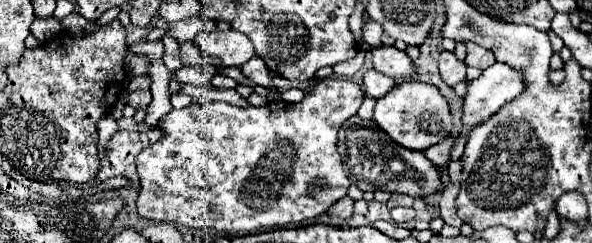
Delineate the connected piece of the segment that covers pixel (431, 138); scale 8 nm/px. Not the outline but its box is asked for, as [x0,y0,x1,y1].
[375,81,455,151]

